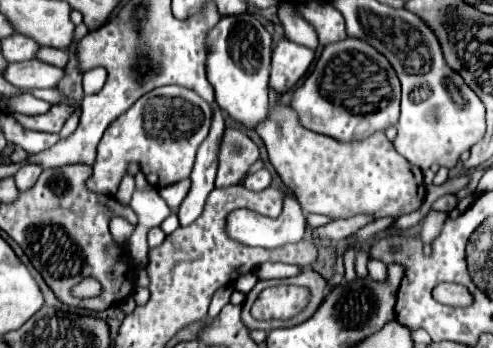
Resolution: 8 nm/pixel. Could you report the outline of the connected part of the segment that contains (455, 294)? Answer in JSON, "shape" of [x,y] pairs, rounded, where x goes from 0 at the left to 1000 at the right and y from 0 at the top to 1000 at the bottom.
{"shape":[[[903,810],[890,816],[878,833],[878,856],[886,856],[895,874],[911,874],[911,879],[955,879],[959,874],[959,851],[955,839],[923,810]]]}

